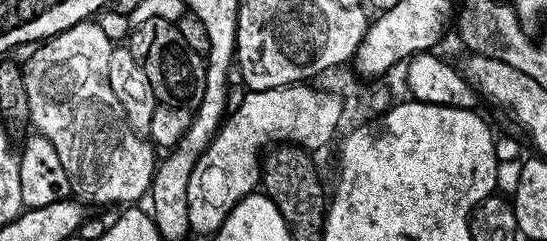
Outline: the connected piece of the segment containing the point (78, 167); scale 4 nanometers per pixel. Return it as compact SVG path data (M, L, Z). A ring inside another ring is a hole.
M87 19L63 33L56 34L39 44L38 49L22 65L24 91L28 91L30 125L56 147L60 164L68 175L71 194L83 203L118 205L121 201L138 203L150 192L150 181L156 168L156 149L149 140L134 132L120 107L120 99L108 83L108 57L115 46L110 37L97 25L97 20Z

